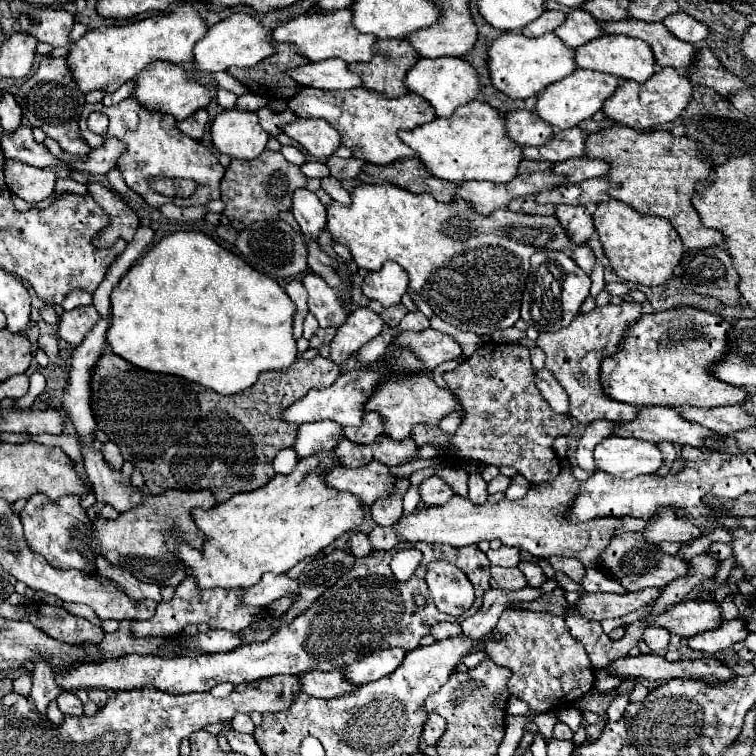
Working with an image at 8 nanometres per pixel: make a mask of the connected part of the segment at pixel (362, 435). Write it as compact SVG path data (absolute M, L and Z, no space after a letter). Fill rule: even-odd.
M365 413L359 427L345 427L343 435L353 443L371 443L383 433L383 421L379 413Z

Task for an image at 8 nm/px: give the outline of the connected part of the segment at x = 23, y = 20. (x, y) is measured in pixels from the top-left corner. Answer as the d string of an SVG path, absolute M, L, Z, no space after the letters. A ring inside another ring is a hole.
M35 7L19 15L19 23L21 29L37 37L37 41L49 43L53 47L69 47L71 45L69 33L75 25L75 15L65 9Z

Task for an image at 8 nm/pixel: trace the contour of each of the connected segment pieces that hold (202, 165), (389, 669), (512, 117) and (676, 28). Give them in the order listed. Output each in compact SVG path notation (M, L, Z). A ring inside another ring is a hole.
M129 97L125 101L121 101L119 105L107 107L103 103L93 103L93 105L85 105L81 119L79 119L79 129L81 129L81 137L85 139L85 143L89 147L101 147L105 143L105 139L101 135L95 135L87 129L87 117L93 111L101 111L109 117L109 129L107 135L117 137L119 141L125 143L125 153L119 155L117 161L117 169L121 171L125 183L139 193L151 207L159 207L165 203L175 203L181 207L187 205L205 205L211 199L219 199L219 183L223 179L225 167L219 163L217 155L203 143L187 137L185 133L181 133L177 129L177 121L173 117L169 117L167 113L157 113L151 109L145 109L145 105L137 103L137 99ZM151 175L165 175L165 177L183 177L183 179L193 179L197 181L197 191L187 197L187 199L167 199L161 197L159 193L151 191L147 185L147 179Z
M385 649L371 655L365 655L359 661L353 661L353 665L345 665L345 681L353 681L353 685L369 683L375 679L381 679L389 673L393 673L405 657L403 649Z
M511 111L507 113L507 133L519 145L541 147L553 139L553 127L547 121L541 121L531 111Z
M679 11L671 17L667 17L663 21L663 25L675 35L679 37L681 41L689 41L689 43L699 43L699 41L705 41L709 37L709 27L703 25L701 21L693 19L691 15Z

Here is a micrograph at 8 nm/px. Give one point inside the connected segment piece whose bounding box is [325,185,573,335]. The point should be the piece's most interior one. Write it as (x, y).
(467, 266)

